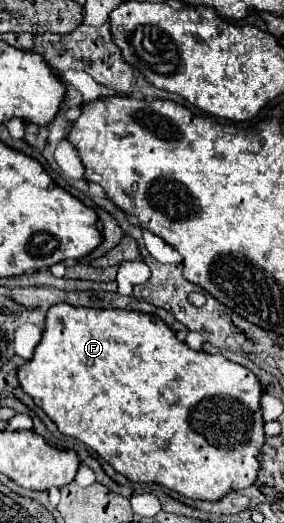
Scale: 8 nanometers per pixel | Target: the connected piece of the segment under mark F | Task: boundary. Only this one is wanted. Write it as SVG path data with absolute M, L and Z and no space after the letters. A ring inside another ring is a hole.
M71 304L51 306L47 314L47 322L45 322L43 340L35 348L33 358L19 368L19 382L21 382L21 388L33 398L33 402L57 424L61 434L73 436L81 440L83 444L87 444L103 460L107 460L115 468L115 472L123 474L131 482L155 482L155 484L161 484L193 500L217 502L233 490L243 490L243 488L253 486L261 470L259 454L265 444L265 432L263 432L265 422L263 422L261 404L259 404L261 394L263 394L263 386L259 378L245 366L235 364L219 354L213 356L213 354L191 350L185 342L179 342L177 336L169 330L169 326L157 316L143 314L143 312L129 312L129 310L81 308L81 306L71 306Z

